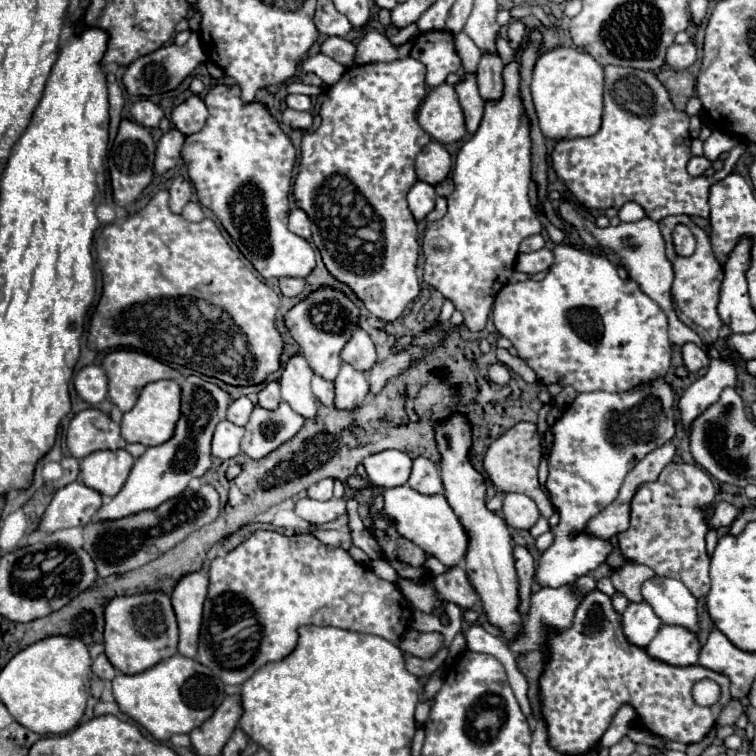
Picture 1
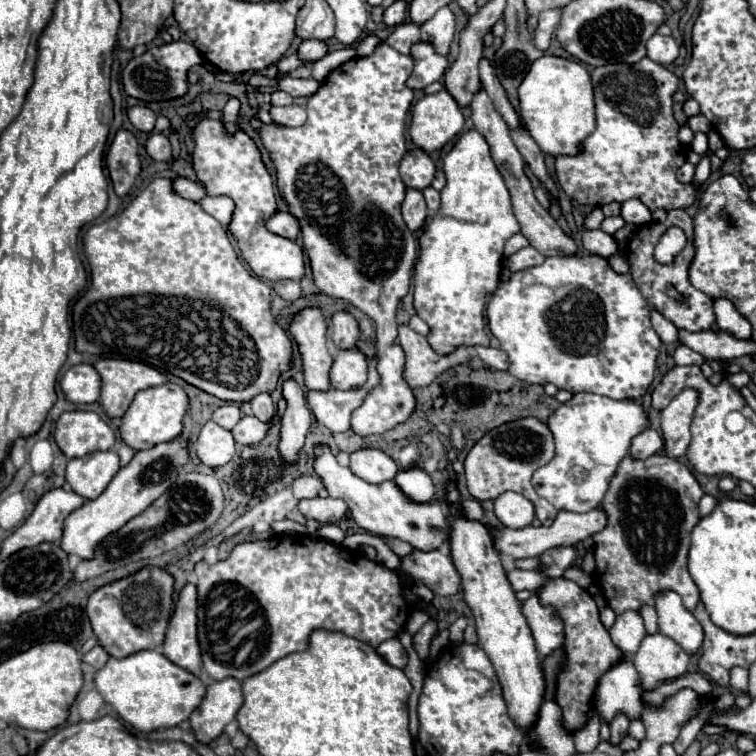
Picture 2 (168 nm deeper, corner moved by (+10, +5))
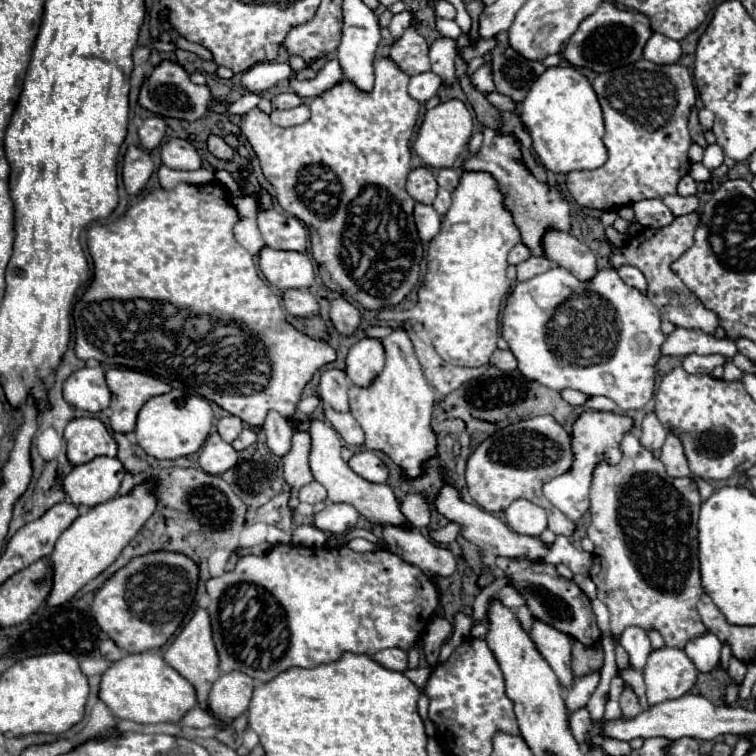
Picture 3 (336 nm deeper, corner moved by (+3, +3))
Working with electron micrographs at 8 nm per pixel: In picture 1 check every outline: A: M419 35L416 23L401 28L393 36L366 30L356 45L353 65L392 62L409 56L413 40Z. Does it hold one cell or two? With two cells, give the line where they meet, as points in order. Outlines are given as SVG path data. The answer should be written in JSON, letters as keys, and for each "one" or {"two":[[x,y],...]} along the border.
{"A":{"two":[[387,35],[387,39],[396,46],[401,45],[407,40],[412,40]]}}

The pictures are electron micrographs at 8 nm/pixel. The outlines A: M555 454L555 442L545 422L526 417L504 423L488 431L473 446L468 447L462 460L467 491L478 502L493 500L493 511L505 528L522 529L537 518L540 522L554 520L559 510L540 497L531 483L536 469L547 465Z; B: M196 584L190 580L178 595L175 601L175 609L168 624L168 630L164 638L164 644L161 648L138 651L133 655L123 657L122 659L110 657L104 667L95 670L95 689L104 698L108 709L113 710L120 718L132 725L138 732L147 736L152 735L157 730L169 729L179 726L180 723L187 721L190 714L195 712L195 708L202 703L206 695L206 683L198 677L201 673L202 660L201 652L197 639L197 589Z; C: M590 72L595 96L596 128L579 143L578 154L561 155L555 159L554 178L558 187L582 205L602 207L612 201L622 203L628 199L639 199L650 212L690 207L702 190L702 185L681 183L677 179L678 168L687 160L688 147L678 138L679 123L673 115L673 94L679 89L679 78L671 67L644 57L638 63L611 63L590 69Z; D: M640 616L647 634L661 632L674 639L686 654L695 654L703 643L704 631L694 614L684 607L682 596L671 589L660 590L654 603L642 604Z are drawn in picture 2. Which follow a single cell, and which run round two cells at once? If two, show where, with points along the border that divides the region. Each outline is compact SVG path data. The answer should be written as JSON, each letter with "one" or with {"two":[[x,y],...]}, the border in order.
{"A":{"two":[[493,500],[505,490],[519,492],[531,503],[535,517]]},"B":{"two":[[160,649],[173,662],[198,675]]},"C":"one","D":{"two":[[652,605],[655,610],[656,624],[659,631]]}}

